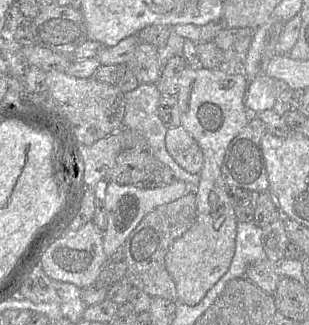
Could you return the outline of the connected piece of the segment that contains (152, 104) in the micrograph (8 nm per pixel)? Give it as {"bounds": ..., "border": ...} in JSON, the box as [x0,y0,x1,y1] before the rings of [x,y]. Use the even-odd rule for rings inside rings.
{"bounds":[122,84,200,187],"border":[[[139,84],[135,89],[124,94],[125,114],[122,128],[132,129],[142,134],[151,147],[151,152],[163,166],[169,167],[178,180],[184,181],[189,187],[196,187],[200,181],[199,174],[192,174],[178,165],[166,149],[165,137],[167,129],[158,116],[158,103],[161,93],[157,84]]]}

